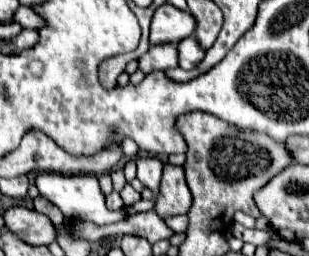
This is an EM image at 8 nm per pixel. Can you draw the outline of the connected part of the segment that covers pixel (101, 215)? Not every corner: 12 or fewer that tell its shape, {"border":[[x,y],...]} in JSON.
{"border":[[41,172],[39,194],[67,220],[119,222],[95,174]]}

